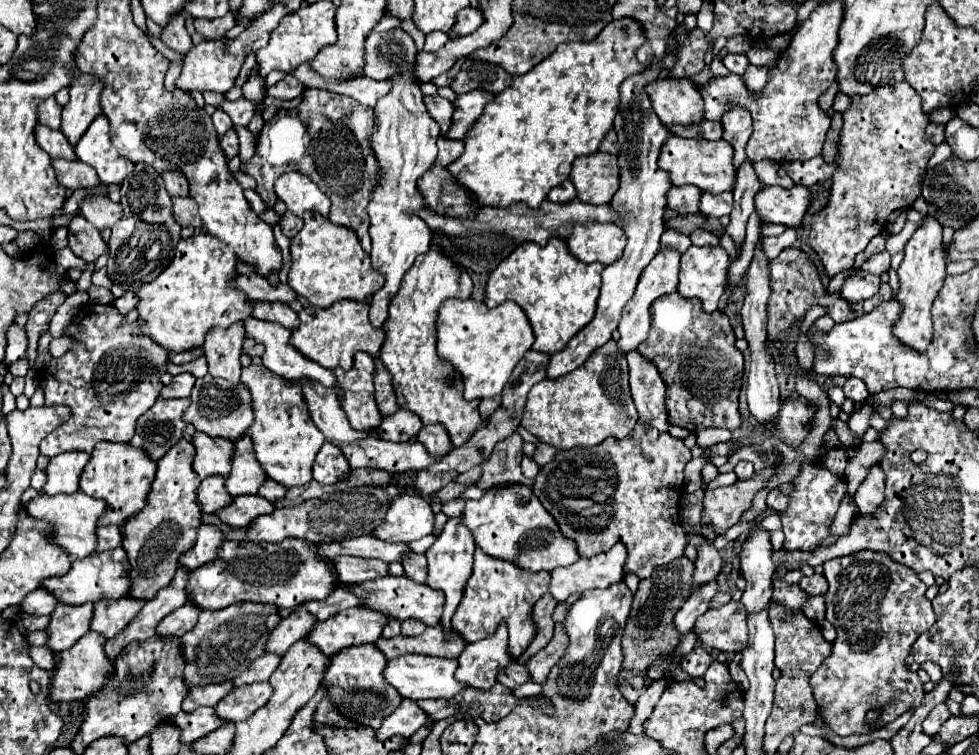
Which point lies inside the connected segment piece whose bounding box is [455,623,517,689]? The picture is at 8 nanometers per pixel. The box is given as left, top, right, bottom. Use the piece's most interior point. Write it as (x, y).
(479, 664)

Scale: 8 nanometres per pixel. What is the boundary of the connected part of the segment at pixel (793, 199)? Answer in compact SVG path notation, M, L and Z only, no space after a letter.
M765 187L755 195L755 207L761 221L781 223L787 227L801 227L803 217L811 205L811 191L807 187Z

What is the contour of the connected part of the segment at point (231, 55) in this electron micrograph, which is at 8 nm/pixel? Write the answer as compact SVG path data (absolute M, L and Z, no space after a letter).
M277 3L275 7L271 7L269 11L265 11L265 15L257 17L253 21L253 27L247 27L237 39L221 39L221 41L203 41L199 45L195 45L187 55L185 55L185 63L183 63L183 71L179 75L179 79L175 81L179 89L183 91L215 91L215 93L227 93L231 87L235 87L235 79L241 71L243 59L247 55L247 51L257 51L261 47L267 45L271 31L279 25L279 19L283 19L285 15L289 15L291 11L283 5Z

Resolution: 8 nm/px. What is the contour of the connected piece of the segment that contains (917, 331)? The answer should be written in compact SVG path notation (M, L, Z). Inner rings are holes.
M925 217L925 221L919 225L919 229L913 233L913 237L905 245L905 259L901 267L897 269L901 289L897 293L897 301L903 305L901 319L895 323L893 333L909 347L917 351L925 351L933 337L931 327L931 305L943 287L943 281L947 277L947 259L945 259L945 245L943 245L943 227L933 219Z

